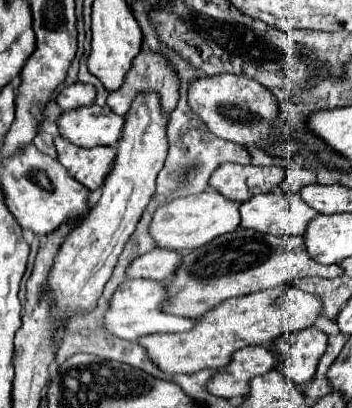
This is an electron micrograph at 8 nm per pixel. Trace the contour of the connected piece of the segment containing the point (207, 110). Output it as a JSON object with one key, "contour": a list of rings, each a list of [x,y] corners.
{"contour":[[[216,74],[192,80],[188,88],[188,106],[202,118],[212,134],[246,148],[272,136],[270,124],[278,114],[278,104],[264,86],[236,74]]]}

